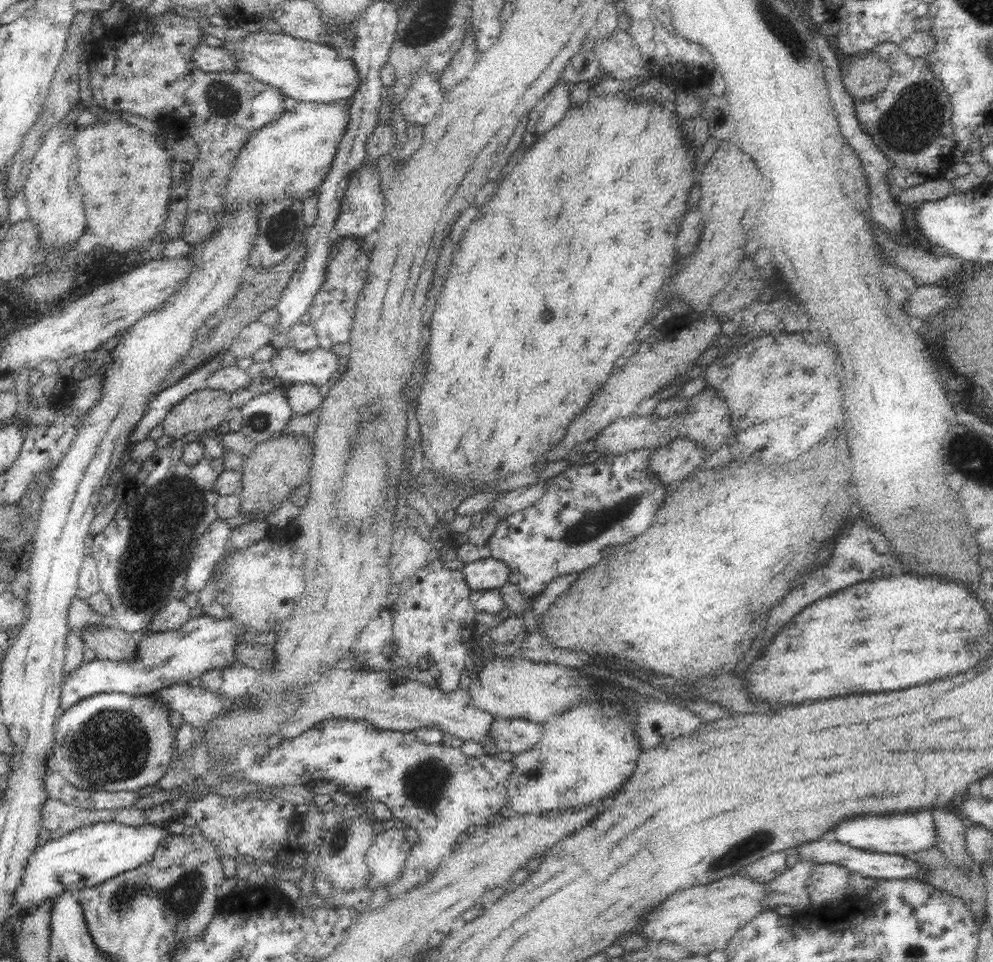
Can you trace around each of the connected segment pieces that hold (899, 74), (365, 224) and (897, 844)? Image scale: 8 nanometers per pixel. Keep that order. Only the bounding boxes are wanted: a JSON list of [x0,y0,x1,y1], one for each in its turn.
[[856,43,955,189],[335,162,385,239],[833,809,936,855]]

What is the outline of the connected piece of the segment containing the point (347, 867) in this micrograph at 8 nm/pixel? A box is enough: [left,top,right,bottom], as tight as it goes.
[316,816,374,892]

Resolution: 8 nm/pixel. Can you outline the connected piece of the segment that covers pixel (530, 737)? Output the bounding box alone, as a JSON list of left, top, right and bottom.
[487,718,542,755]

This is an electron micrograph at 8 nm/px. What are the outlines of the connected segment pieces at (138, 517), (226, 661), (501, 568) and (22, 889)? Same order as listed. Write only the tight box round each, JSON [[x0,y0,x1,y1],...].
[[91,428,226,631],[60,614,250,713],[462,556,510,591],[12,820,169,909]]

